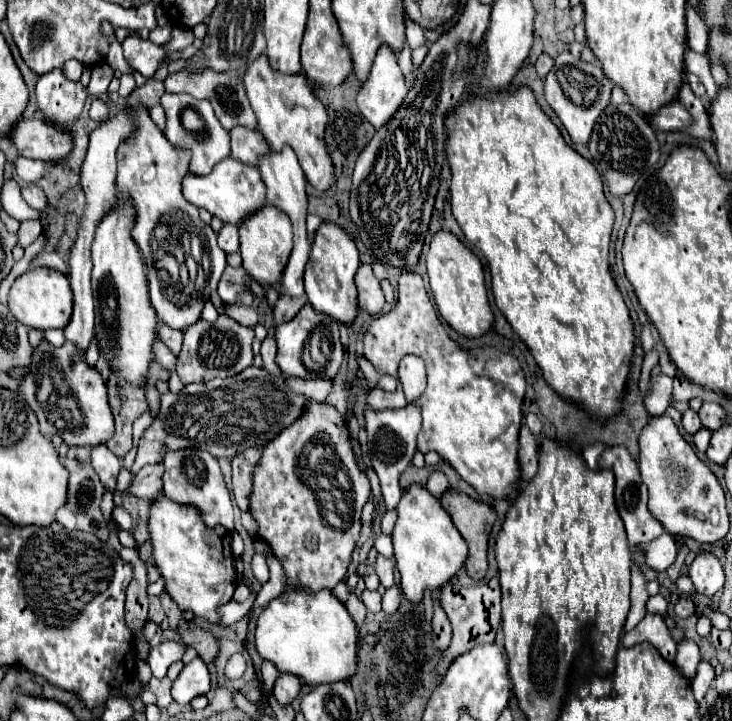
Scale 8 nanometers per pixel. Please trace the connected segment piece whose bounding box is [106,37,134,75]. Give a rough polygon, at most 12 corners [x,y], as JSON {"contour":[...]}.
{"contour":[[116,37],[110,41],[108,65],[114,71],[132,75],[134,67],[124,61],[122,47]]}

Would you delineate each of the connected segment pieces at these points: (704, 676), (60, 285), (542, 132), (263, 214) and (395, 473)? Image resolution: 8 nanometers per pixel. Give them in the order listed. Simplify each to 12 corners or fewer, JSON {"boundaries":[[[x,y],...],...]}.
{"boundaries":[[[708,661],[698,665],[696,677],[692,679],[694,699],[704,699],[714,669]],[[50,267],[22,273],[8,309],[26,327],[64,329],[68,277]],[[528,87],[446,119],[452,213],[546,383],[622,409],[596,167]],[[272,205],[240,223],[246,273],[276,287],[292,249],[290,219]],[[416,405],[368,409],[366,459],[386,509],[402,497],[422,423]]]}

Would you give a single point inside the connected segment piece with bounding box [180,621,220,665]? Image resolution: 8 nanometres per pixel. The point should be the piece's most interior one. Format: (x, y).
(206, 645)

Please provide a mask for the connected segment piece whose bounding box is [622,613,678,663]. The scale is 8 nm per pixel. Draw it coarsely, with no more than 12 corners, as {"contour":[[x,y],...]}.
{"contour":[[648,613],[622,645],[650,643],[658,653],[676,659],[676,641],[658,613]]}

